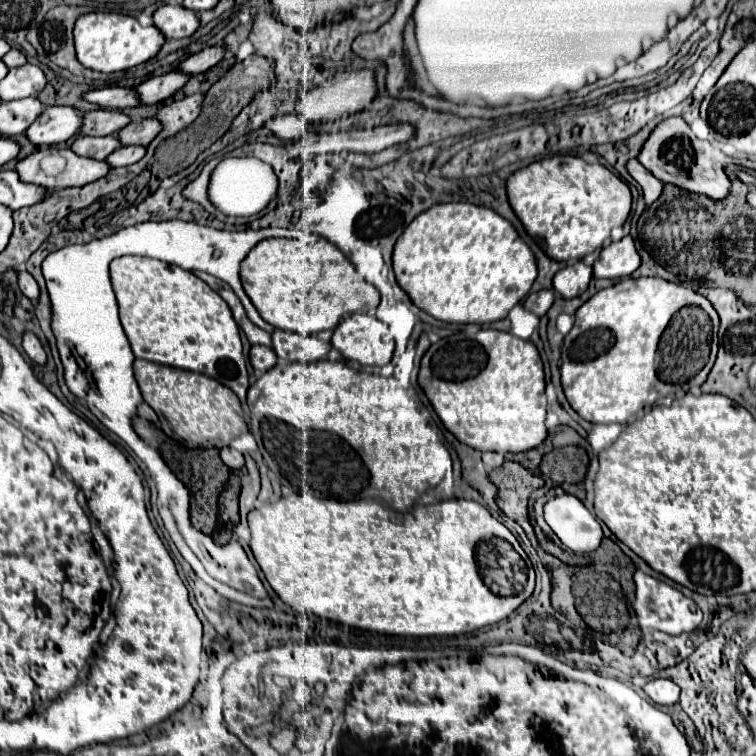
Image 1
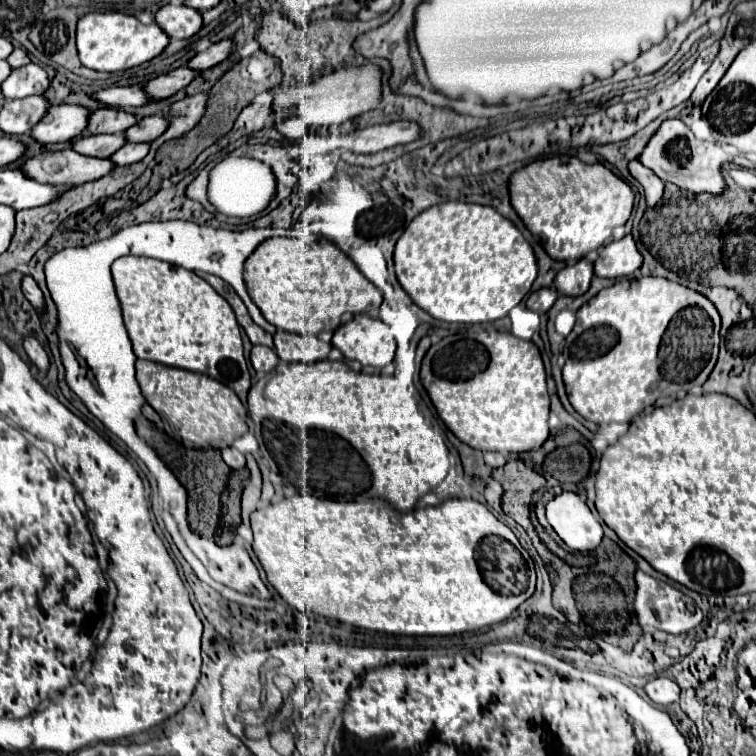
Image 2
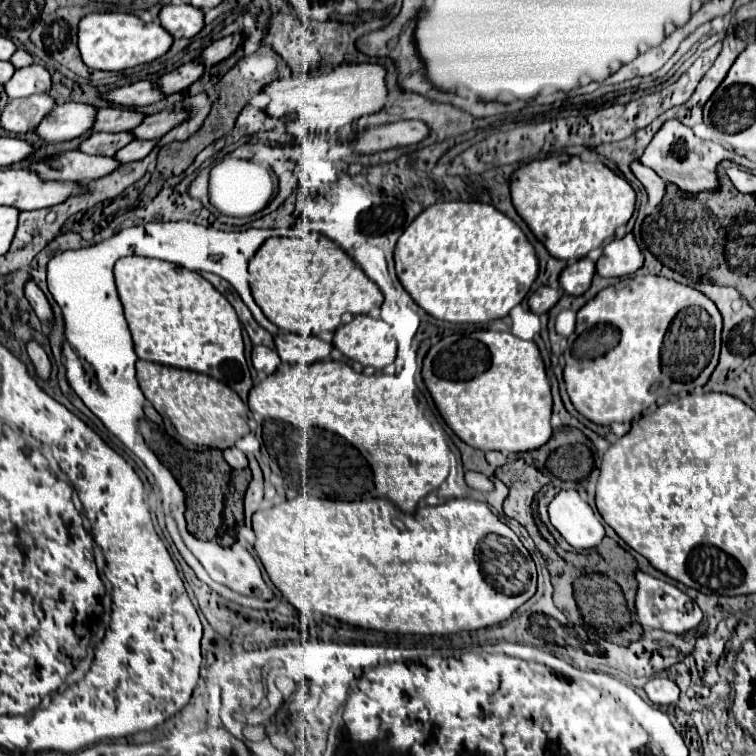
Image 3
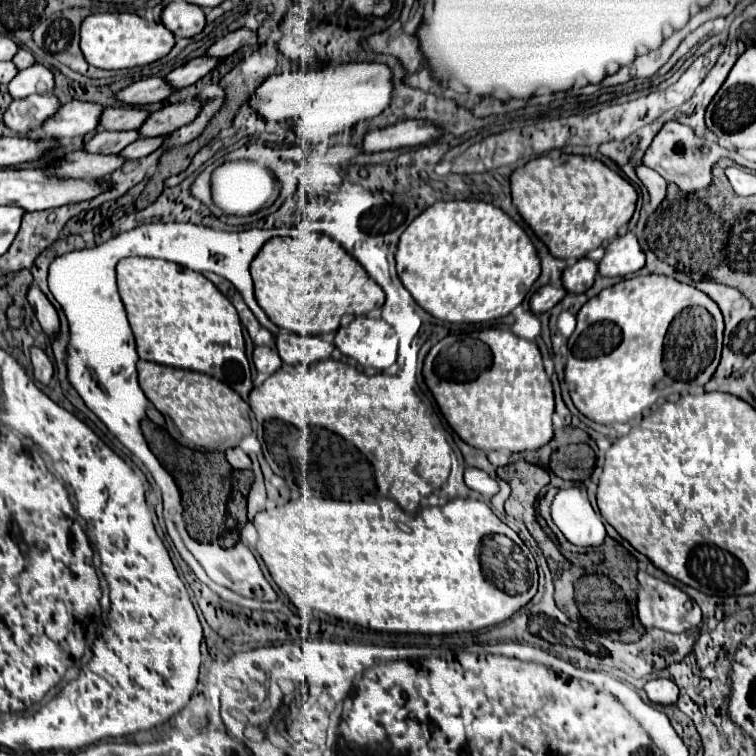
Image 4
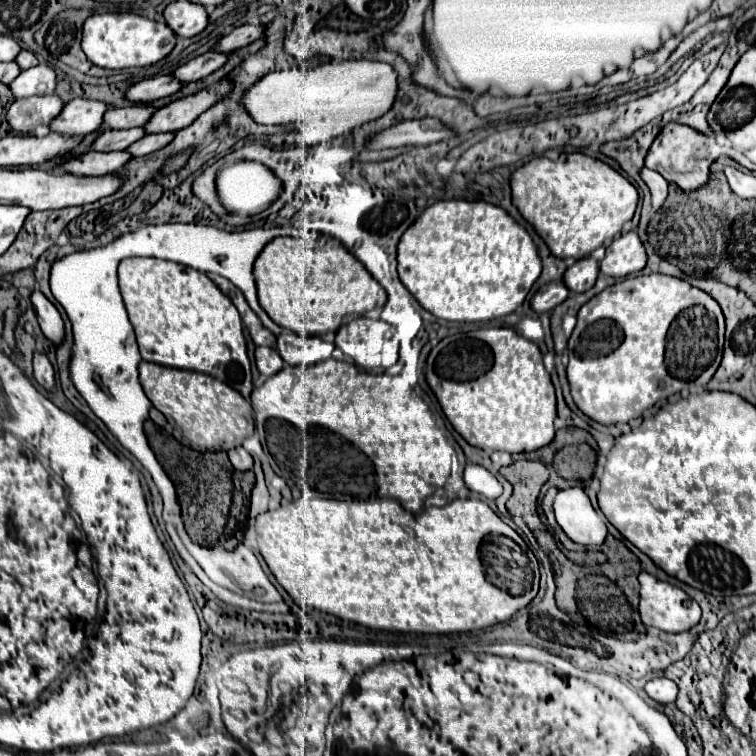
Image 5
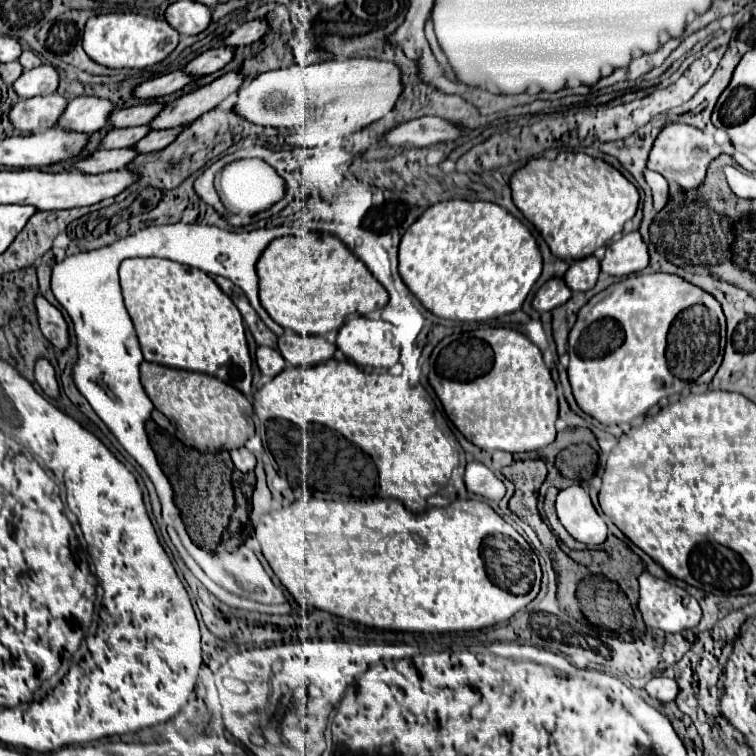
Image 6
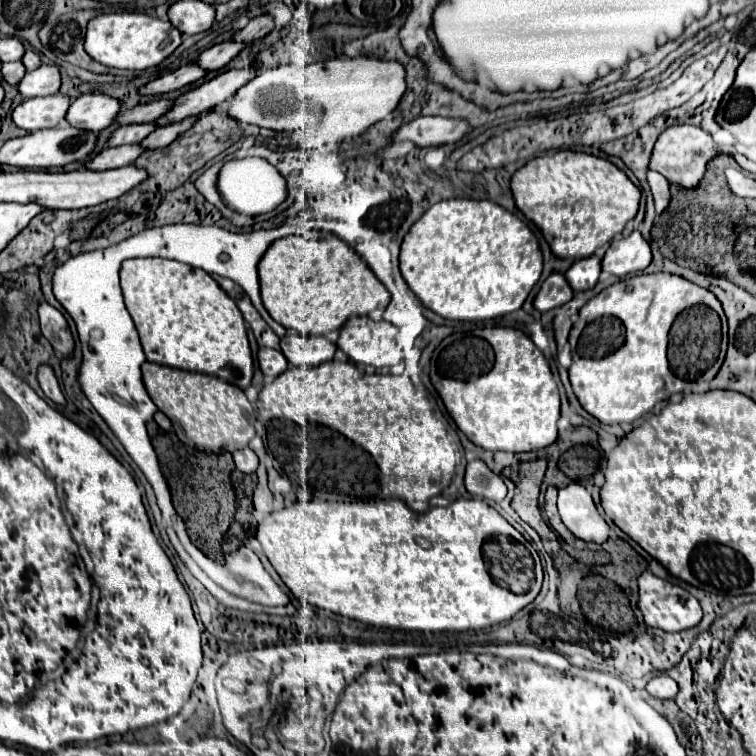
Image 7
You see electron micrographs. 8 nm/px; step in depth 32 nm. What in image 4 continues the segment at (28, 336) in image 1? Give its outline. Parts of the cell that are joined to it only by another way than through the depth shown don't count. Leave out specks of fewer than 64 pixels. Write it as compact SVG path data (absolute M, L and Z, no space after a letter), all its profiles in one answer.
M30 346L30 358L34 366L34 378L40 380L42 384L50 384L52 380L52 362L46 356L46 352L38 346Z

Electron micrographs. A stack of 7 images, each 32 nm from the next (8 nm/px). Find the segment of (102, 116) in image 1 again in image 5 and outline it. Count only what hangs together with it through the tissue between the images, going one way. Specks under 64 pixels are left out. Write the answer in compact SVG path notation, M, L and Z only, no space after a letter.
M140 104L128 106L128 108L108 108L108 112L104 114L102 128L126 130L126 128L144 126L152 114L154 114L154 108L140 106Z

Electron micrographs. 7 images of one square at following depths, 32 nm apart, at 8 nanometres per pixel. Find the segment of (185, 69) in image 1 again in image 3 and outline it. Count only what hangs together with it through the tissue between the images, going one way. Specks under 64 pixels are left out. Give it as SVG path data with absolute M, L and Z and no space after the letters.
M232 34L222 40L216 40L206 50L202 50L202 54L196 58L196 62L204 64L204 66L214 66L214 64L226 60L238 48L238 44L242 44L242 34Z

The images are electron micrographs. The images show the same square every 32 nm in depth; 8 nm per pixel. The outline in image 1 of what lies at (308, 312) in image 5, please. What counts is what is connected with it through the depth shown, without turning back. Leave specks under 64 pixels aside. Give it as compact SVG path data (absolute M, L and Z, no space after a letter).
M310 236L304 240L288 240L288 238L268 238L256 244L252 252L242 260L240 280L244 284L244 292L256 306L256 310L264 316L268 324L280 330L292 330L302 336L318 334L322 330L334 330L344 314L352 312L372 312L380 302L378 290L358 276L350 260L326 238Z

